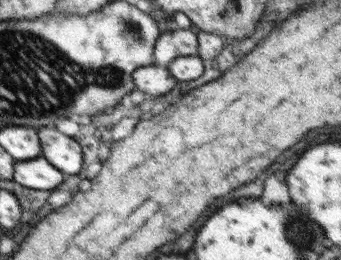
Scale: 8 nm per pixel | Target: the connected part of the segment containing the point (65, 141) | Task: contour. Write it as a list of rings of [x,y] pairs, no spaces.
[[[40,129],[40,143],[42,155],[52,163],[56,169],[76,175],[82,169],[82,149],[76,141],[62,135],[56,129]]]

